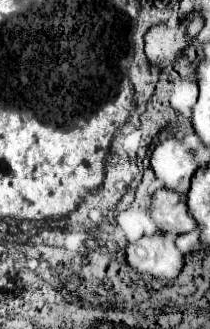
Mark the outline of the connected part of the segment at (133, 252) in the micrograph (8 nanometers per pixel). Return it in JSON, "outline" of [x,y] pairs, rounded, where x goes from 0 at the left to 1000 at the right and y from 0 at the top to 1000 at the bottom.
{"outline":[[[762,705],[676,717],[657,736],[610,742],[600,790],[638,827],[752,851],[829,851],[876,809],[829,729],[810,717],[762,717]]]}

